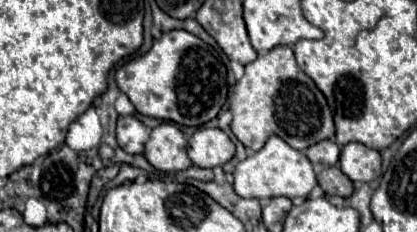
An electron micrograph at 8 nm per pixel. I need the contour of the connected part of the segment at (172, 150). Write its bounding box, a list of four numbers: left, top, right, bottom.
[145,123,191,171]

